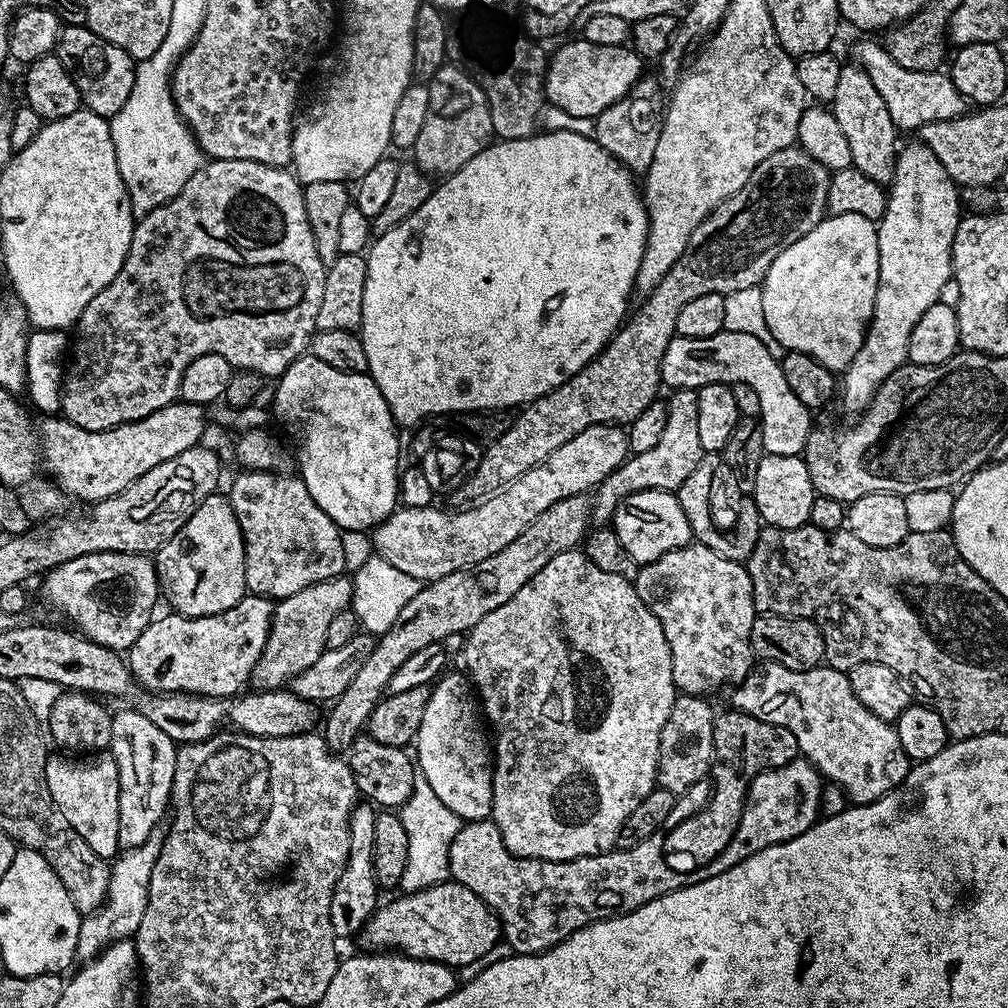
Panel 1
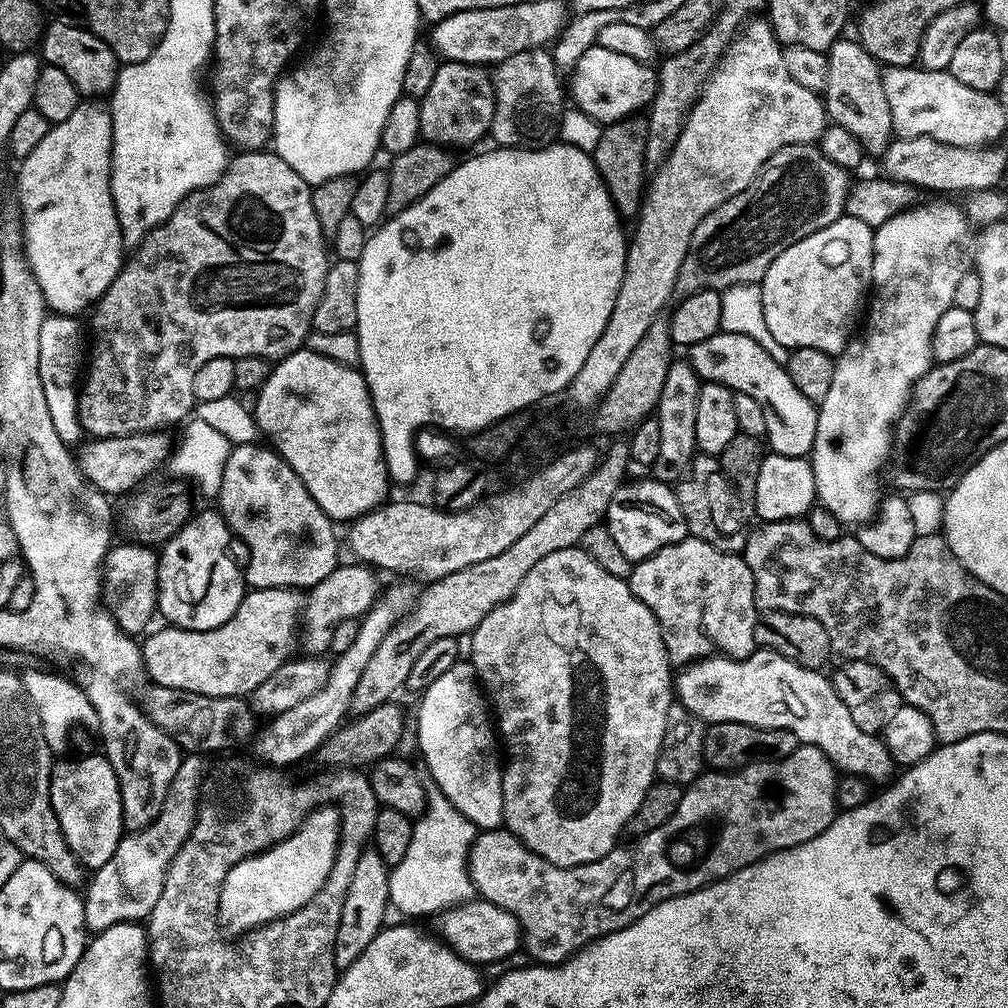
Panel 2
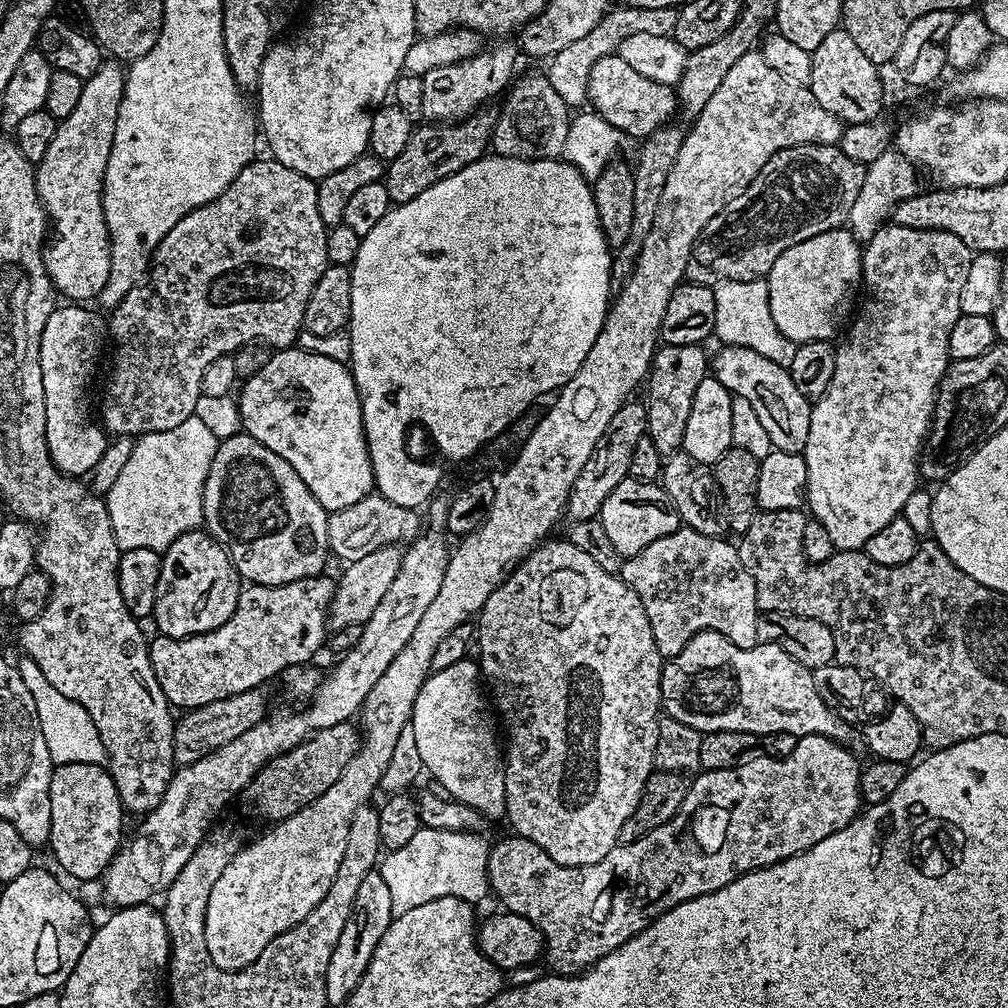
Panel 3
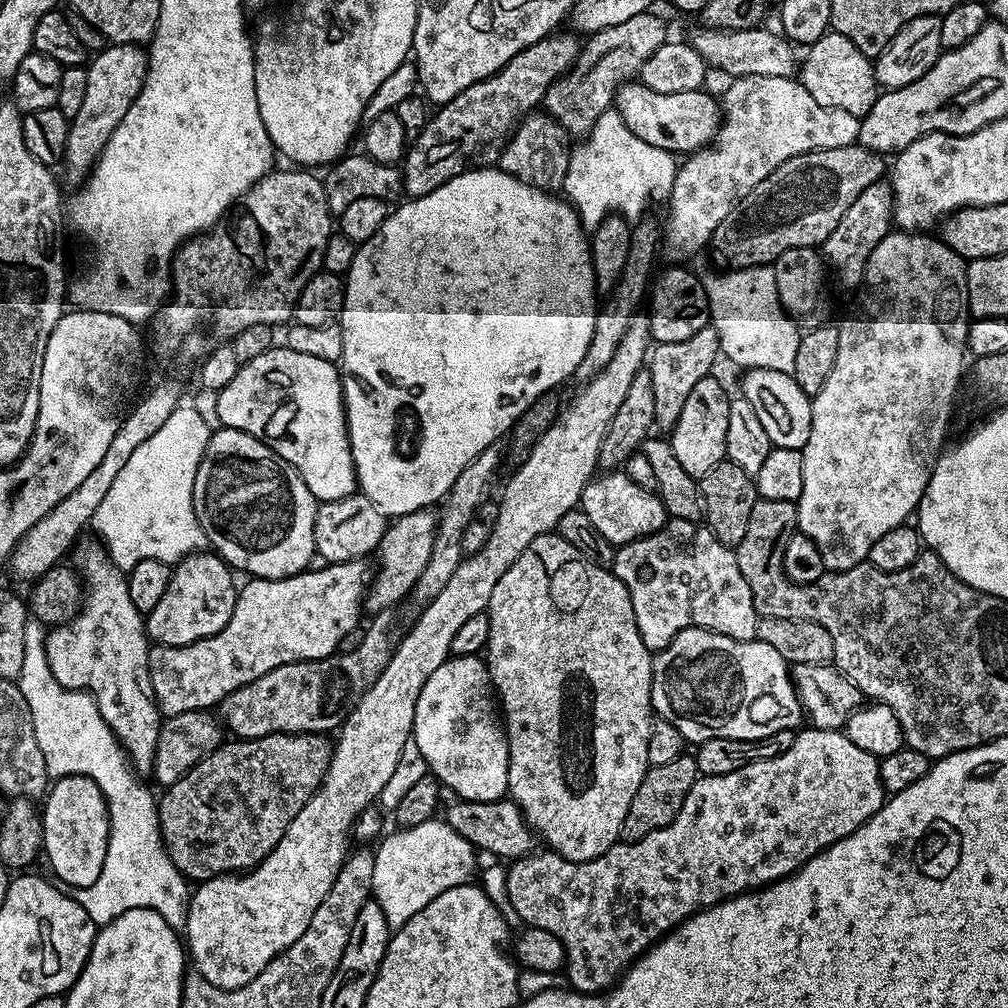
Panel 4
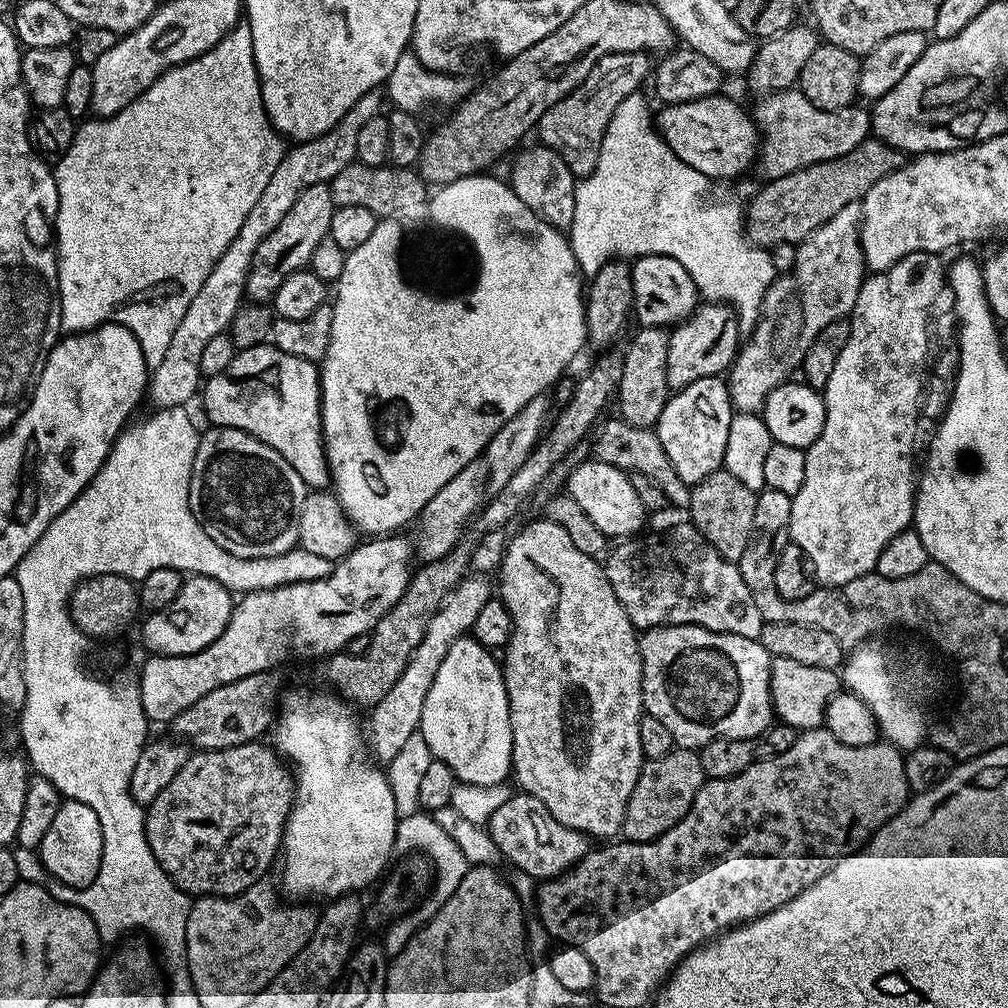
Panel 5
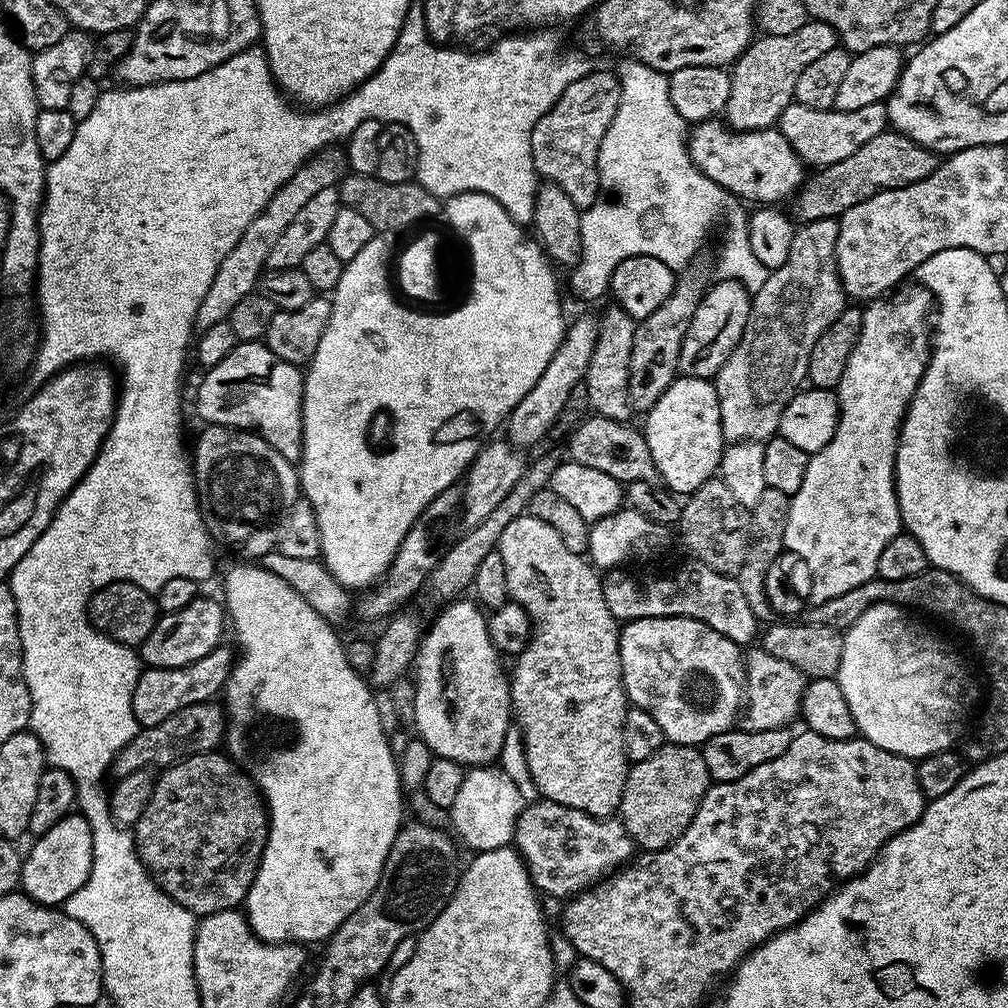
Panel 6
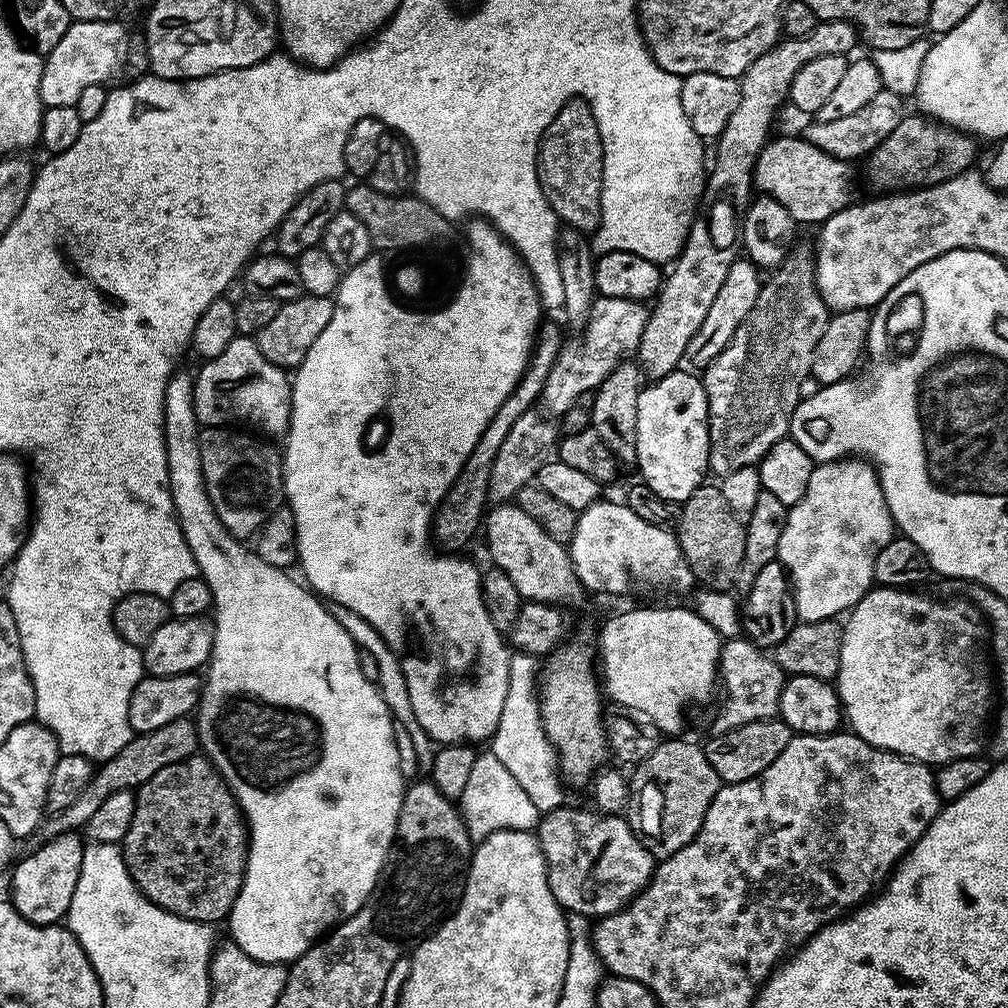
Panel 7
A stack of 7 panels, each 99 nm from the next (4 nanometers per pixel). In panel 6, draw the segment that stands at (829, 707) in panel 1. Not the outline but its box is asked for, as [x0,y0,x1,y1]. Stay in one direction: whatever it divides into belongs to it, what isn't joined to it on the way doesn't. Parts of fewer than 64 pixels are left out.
[620,618,744,746]

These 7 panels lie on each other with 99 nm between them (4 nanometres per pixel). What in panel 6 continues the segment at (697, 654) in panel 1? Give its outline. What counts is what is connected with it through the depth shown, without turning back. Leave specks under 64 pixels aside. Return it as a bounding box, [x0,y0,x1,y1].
[602,558,757,646]

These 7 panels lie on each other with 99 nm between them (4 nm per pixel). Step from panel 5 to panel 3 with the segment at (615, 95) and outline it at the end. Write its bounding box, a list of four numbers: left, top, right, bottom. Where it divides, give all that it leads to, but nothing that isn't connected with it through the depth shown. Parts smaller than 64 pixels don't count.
[546,6,677,106]

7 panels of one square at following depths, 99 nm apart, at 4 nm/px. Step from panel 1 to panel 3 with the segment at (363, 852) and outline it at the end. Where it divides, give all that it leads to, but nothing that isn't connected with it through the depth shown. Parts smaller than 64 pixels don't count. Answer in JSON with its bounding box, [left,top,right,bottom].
[326,870,393,1006]

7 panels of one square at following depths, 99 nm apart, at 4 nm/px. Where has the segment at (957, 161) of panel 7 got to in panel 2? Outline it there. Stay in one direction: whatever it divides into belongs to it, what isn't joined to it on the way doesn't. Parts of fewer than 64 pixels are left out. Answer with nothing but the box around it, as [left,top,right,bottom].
[676,144,850,298]

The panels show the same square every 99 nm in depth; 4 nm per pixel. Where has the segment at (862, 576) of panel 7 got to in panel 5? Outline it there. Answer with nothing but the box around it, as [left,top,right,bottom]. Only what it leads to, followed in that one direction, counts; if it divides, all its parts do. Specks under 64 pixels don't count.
[788,252,960,586]

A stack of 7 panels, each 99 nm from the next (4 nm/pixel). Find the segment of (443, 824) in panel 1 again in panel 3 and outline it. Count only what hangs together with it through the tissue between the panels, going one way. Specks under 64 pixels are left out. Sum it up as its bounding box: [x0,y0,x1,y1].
[378,827,490,917]

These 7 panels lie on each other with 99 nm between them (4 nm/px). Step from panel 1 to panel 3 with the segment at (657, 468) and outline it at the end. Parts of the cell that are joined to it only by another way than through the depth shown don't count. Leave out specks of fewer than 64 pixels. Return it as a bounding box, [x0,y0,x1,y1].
[646,344,710,458]

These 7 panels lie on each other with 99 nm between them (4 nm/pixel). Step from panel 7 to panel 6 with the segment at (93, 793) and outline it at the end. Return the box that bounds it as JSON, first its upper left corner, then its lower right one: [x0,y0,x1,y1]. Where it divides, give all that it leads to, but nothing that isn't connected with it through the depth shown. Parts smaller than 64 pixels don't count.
[110,702,226,778]

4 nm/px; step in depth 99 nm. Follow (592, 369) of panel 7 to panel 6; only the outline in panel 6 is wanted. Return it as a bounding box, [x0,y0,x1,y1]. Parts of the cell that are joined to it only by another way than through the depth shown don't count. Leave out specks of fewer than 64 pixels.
[506,316,597,450]

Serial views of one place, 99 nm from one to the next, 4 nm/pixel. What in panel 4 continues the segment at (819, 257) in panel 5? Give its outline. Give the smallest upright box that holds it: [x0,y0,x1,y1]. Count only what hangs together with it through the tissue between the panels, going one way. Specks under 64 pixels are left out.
[822,183,892,289]

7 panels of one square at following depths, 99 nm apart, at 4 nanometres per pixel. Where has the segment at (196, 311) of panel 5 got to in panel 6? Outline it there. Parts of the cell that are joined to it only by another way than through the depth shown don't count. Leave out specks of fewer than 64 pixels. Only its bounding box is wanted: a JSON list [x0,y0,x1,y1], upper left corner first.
[196,146,346,330]

